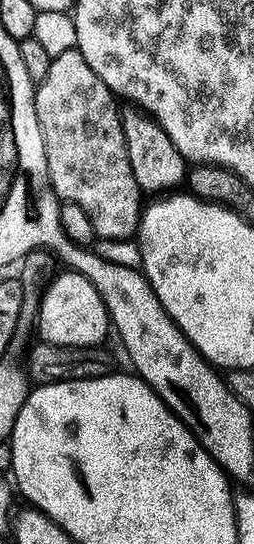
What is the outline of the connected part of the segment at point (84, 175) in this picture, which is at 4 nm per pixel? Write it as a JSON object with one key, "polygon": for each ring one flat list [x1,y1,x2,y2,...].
{"polygon":[[74,49,52,56,47,77,36,84,32,107,38,115,43,145,46,146,47,173,50,174,57,198,66,204,74,203,89,218,89,223,99,238,132,240,136,236,137,226,141,224,143,193,131,173,131,161,127,161,127,141,121,124,119,103,109,87,103,85,95,69,83,61,81,51]]}

